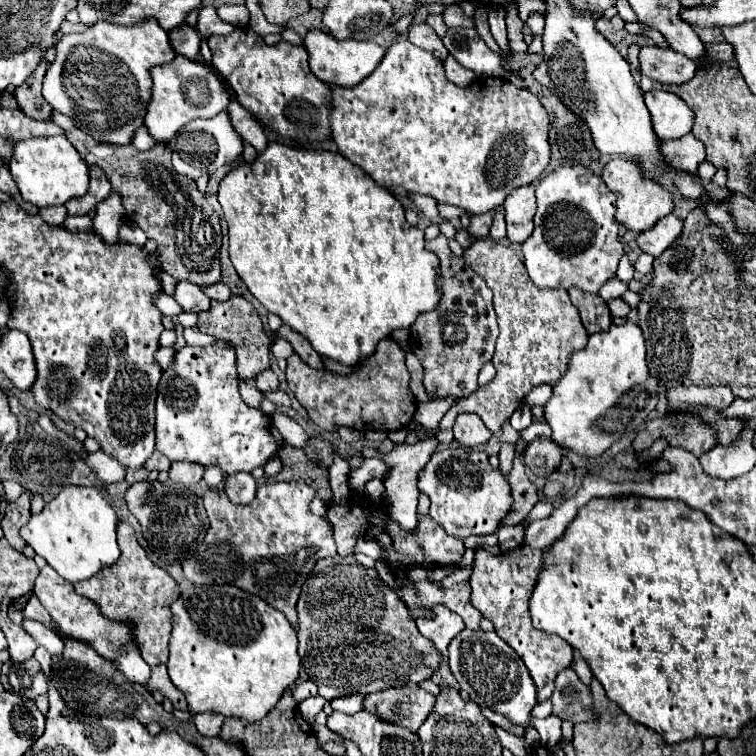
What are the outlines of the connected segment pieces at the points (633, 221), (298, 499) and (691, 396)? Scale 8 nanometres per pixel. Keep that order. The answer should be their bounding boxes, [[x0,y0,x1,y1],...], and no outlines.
[[603,158,673,230],[183,482,337,628],[667,386,733,412]]

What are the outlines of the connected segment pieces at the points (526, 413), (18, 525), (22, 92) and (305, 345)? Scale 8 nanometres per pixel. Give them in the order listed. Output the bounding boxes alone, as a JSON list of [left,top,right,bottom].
[[510,404,532,432],[1,490,31,550],[13,60,53,120],[277,324,323,368]]

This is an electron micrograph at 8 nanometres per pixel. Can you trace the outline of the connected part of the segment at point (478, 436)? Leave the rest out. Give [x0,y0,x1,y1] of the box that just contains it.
[453,414,491,448]

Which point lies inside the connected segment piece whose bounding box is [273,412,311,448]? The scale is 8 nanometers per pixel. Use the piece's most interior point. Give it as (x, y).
(292, 433)

